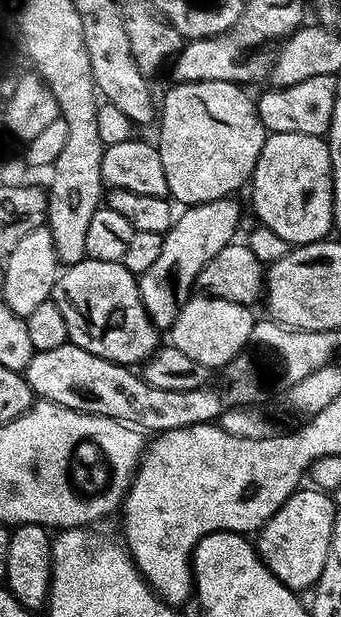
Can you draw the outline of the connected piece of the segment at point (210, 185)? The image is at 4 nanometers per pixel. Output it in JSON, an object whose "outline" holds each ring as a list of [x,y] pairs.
{"outline":[[[191,82],[190,84],[178,84],[172,85],[173,89],[165,96],[165,101],[160,101],[159,104],[159,125],[161,129],[157,132],[155,137],[155,143],[157,146],[157,153],[159,158],[163,158],[163,174],[167,176],[167,186],[169,187],[169,196],[172,197],[178,205],[188,206],[191,204],[206,204],[207,202],[213,202],[215,200],[224,200],[232,197],[233,192],[237,192],[241,187],[250,183],[253,171],[255,170],[255,162],[259,158],[259,154],[263,150],[265,145],[265,137],[267,135],[265,128],[261,124],[261,119],[257,113],[257,105],[254,97],[248,96],[246,89],[240,84],[232,84],[231,82]]]}

